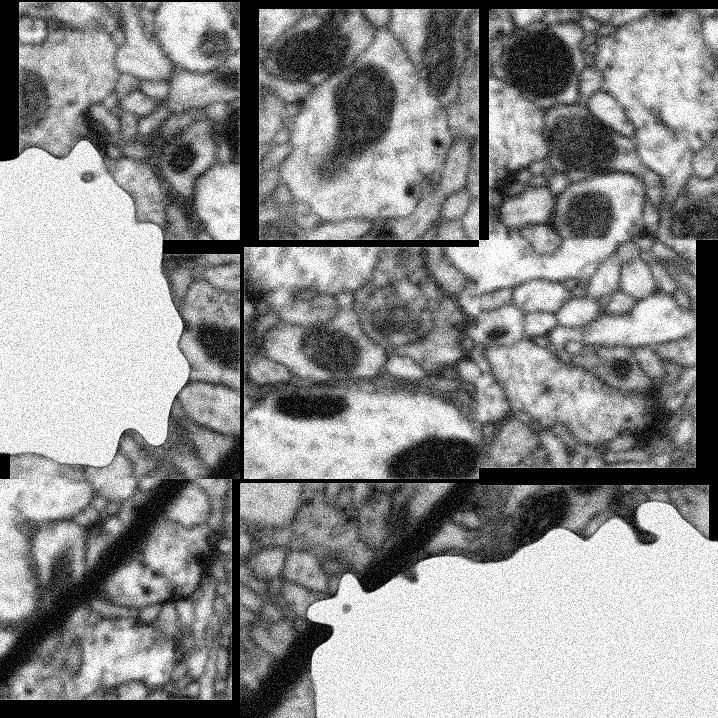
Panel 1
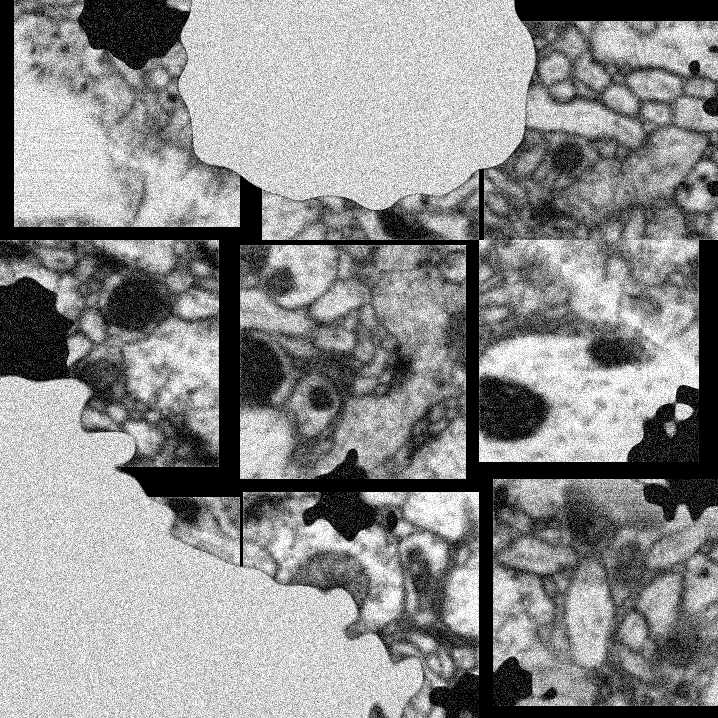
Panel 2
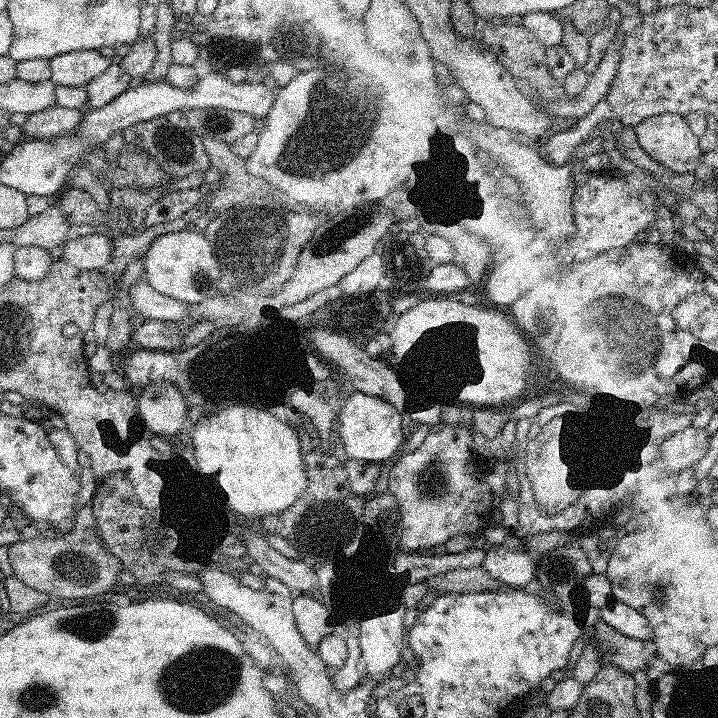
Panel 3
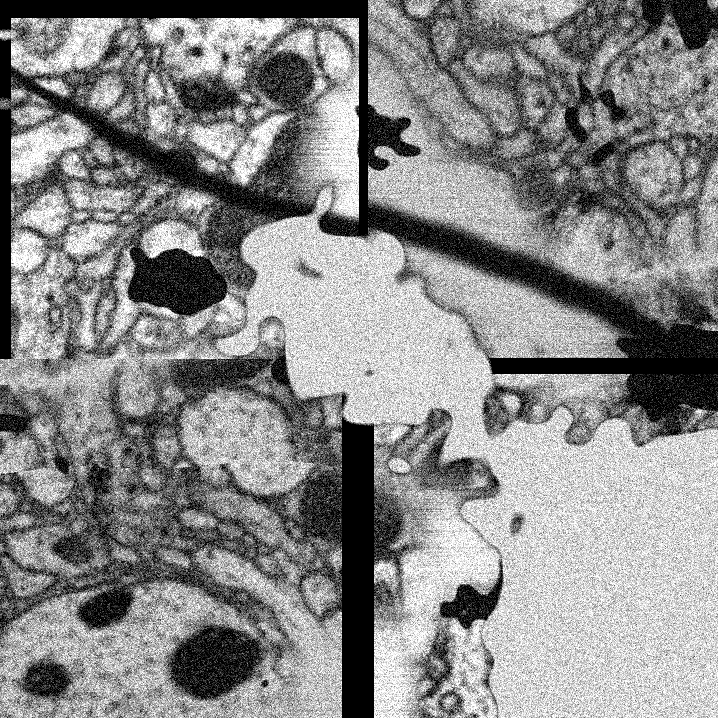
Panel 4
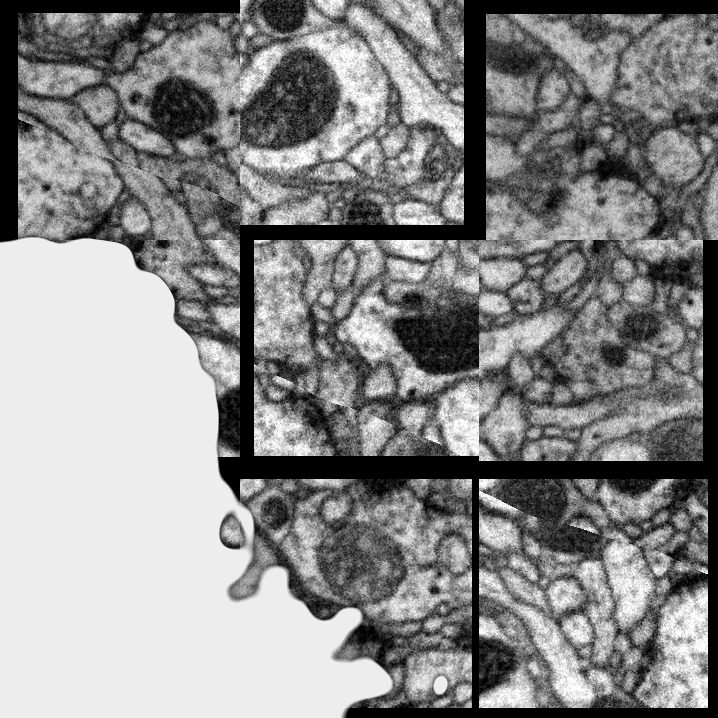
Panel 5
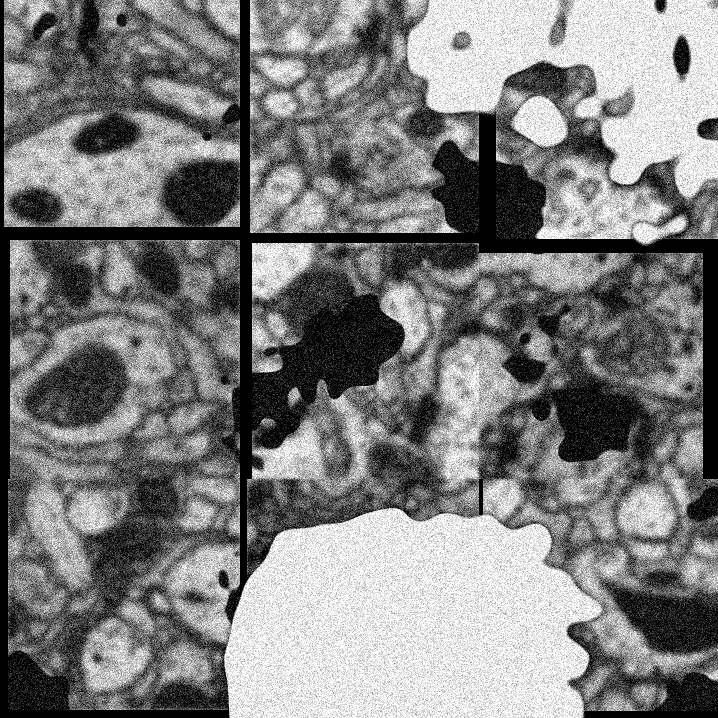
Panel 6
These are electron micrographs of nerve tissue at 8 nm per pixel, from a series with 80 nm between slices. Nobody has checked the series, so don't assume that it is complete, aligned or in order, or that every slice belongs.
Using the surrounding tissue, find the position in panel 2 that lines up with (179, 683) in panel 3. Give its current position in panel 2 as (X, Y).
(516, 412)

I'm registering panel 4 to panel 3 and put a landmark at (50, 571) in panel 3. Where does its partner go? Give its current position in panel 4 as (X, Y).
(53, 557)

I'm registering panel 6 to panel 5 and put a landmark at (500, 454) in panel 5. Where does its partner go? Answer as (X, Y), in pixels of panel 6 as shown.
(524, 489)

